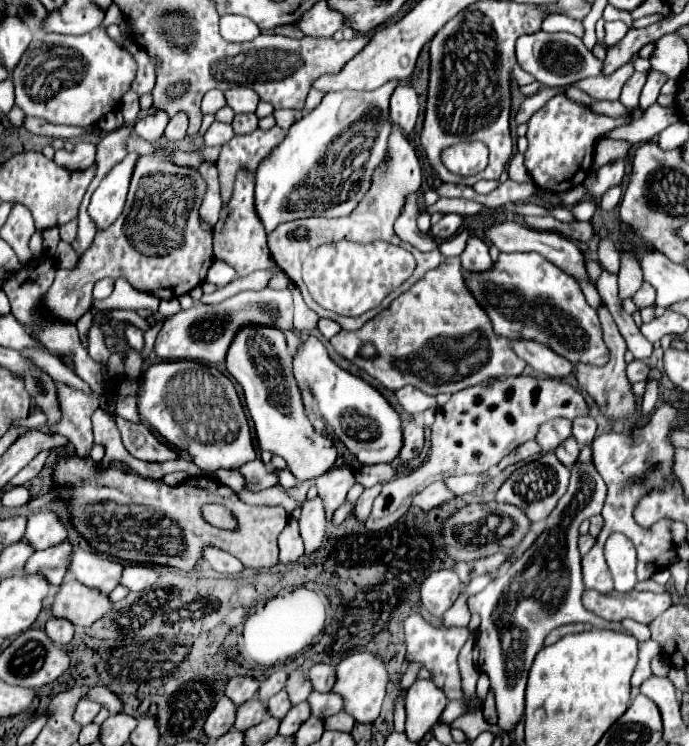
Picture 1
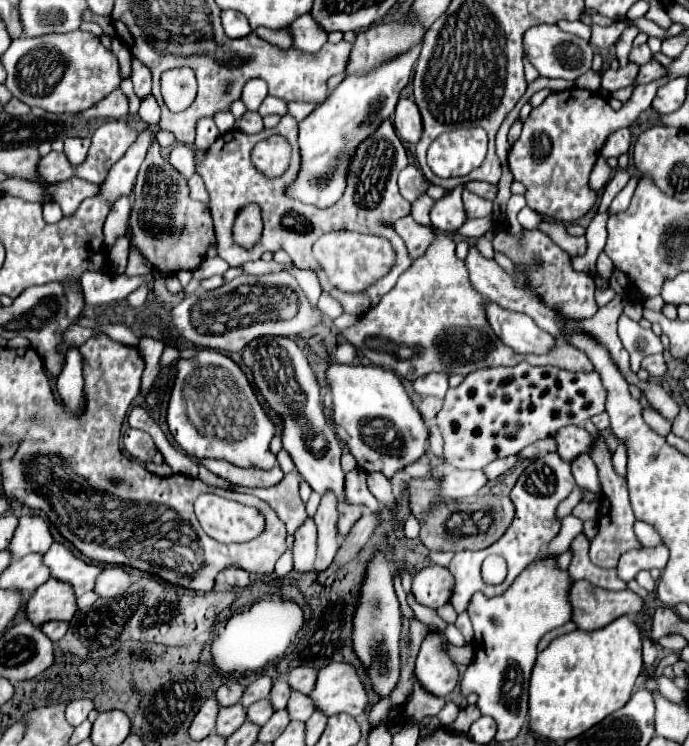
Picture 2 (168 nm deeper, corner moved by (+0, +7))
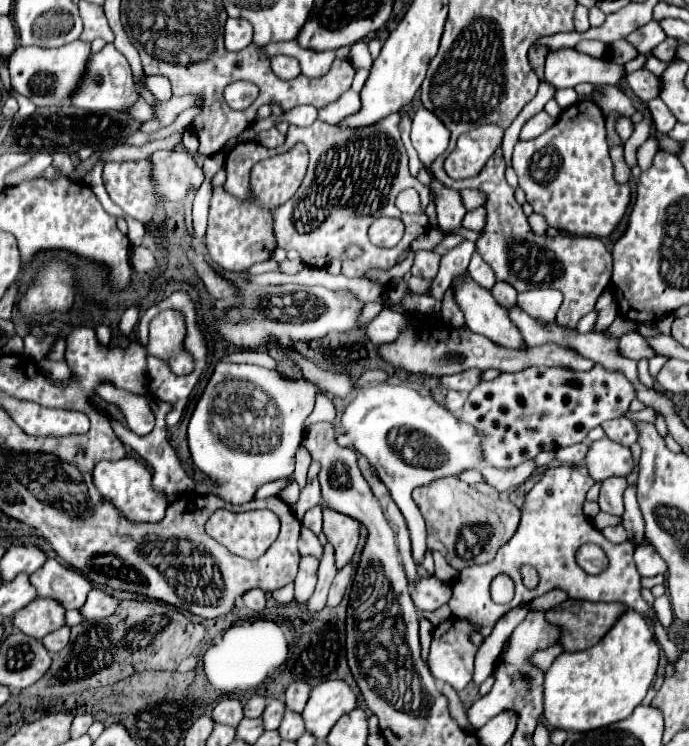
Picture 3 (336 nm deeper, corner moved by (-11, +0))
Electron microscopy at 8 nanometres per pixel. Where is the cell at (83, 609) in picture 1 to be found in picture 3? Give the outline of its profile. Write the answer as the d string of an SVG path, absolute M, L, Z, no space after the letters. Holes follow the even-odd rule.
M34 599L12 617L14 629L42 639L64 625L64 607L54 599Z

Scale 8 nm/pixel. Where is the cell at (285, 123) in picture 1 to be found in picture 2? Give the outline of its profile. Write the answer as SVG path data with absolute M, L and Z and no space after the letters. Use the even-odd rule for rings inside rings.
M289 102L287 104L287 114L289 116L293 116L297 122L301 122L305 116L309 116L311 112L313 112L313 108L315 108L315 104L305 104L305 102Z

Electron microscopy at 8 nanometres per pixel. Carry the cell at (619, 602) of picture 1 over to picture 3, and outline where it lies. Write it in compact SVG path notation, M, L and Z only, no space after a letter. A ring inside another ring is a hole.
M566 599L558 607L552 607L550 611L546 611L546 619L548 623L560 627L558 645L562 645L564 651L584 651L596 645L608 633L608 629L616 623L622 611L624 611L622 603L592 603L592 601Z

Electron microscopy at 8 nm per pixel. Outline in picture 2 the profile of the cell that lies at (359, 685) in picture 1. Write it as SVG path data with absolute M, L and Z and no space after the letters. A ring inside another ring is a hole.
M331 662L323 666L309 698L315 702L315 708L323 710L327 716L347 712L357 718L367 712L369 706L365 684L361 682L357 670L347 662Z

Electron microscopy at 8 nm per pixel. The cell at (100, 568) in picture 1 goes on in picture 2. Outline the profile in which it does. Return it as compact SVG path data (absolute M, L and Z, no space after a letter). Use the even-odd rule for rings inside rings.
M55 542L43 556L43 562L51 568L51 576L63 582L69 582L75 588L75 594L81 596L83 592L93 590L97 574L101 574L101 566L87 562L71 552L65 544Z

